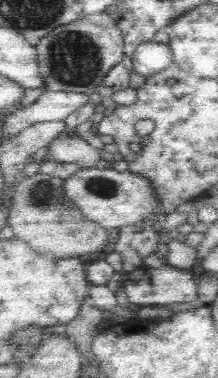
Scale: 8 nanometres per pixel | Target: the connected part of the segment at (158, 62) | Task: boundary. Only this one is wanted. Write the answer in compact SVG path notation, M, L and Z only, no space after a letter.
M151 41L142 44L131 59L134 71L148 78L166 70L172 63L173 55L168 44Z

